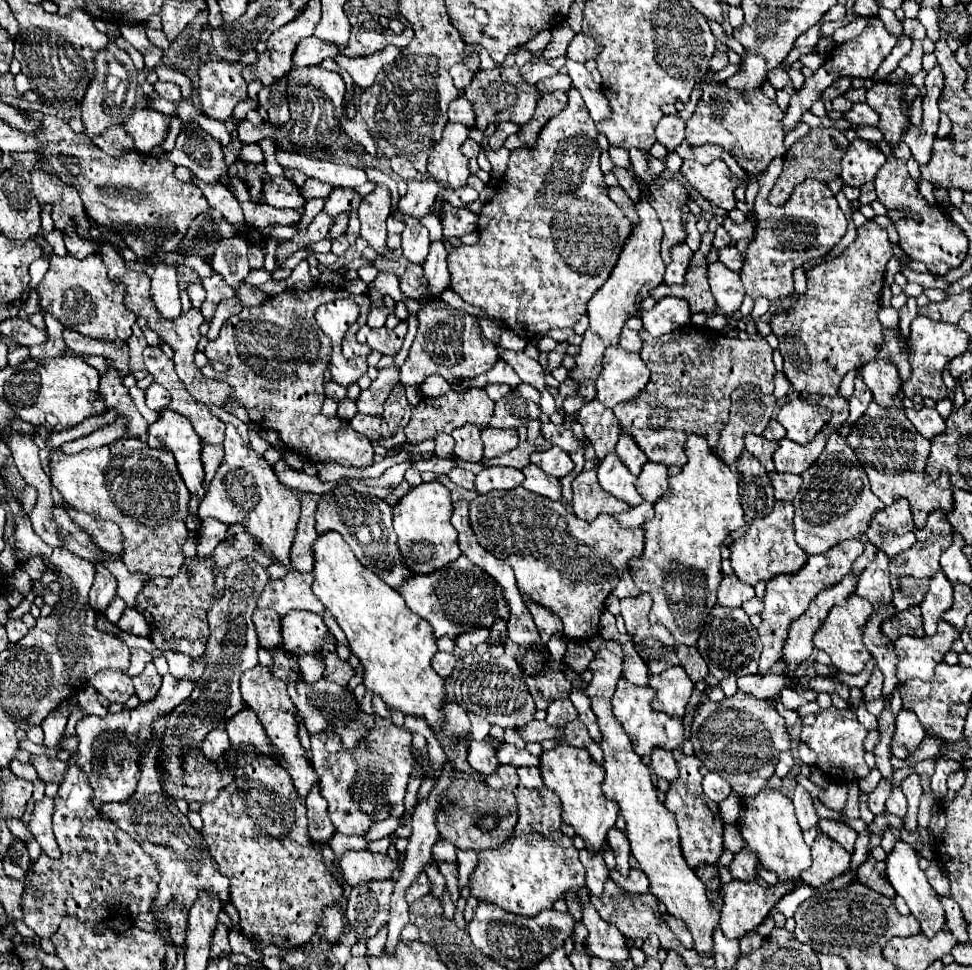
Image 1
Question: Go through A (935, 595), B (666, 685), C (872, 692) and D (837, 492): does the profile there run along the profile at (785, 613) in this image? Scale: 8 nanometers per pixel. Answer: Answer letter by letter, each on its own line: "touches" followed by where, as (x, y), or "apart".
A: apart
B: apart
C: apart
D: touches (833, 546)

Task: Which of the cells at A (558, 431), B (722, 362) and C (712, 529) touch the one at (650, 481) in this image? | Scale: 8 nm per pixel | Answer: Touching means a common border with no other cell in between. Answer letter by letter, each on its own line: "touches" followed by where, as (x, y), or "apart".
A: apart
B: touches (657, 463)
C: touches (664, 492)

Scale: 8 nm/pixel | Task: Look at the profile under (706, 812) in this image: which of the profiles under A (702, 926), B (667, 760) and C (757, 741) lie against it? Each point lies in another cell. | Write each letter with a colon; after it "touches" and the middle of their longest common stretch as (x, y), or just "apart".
A: touches (678, 836)
B: touches (678, 773)
C: touches (698, 757)

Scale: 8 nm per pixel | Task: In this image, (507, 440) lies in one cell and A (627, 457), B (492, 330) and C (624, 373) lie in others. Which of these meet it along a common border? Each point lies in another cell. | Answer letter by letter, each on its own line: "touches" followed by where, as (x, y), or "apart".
A: apart
B: apart
C: apart

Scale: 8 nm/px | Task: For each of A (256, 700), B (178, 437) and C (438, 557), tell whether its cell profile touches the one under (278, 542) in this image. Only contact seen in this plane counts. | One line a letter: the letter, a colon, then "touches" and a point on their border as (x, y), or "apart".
A: apart
B: touches (198, 506)
C: apart

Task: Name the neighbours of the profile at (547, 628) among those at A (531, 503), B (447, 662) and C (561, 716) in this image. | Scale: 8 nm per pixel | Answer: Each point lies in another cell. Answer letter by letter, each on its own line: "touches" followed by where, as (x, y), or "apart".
A: touches (549, 610)
B: apart
C: apart

